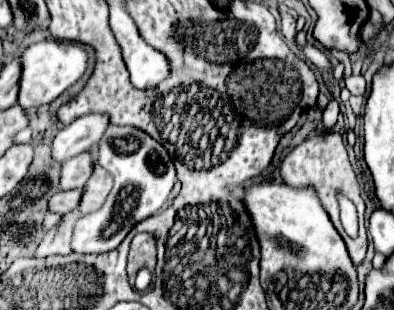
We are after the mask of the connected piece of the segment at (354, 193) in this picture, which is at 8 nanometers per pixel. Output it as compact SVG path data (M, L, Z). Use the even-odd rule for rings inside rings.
M317 132L315 136L309 136L305 138L301 144L297 144L283 160L281 160L281 178L287 186L291 188L305 188L305 186L311 186L315 188L317 192L317 198L321 202L321 206L325 208L325 212L329 214L333 226L337 228L337 232L341 234L343 232L343 226L339 224L339 208L337 208L337 200L335 200L335 194L337 192L343 192L355 206L357 206L357 214L359 214L359 236L353 240L349 236L345 236L345 246L347 246L347 252L351 256L351 262L355 266L361 264L361 260L365 258L365 252L367 252L367 228L365 228L365 218L363 218L363 212L365 212L365 202L363 198L359 196L359 186L357 186L357 180L355 180L355 172L349 164L349 158L347 150L345 150L345 144L343 144L343 138L341 134L337 132Z

